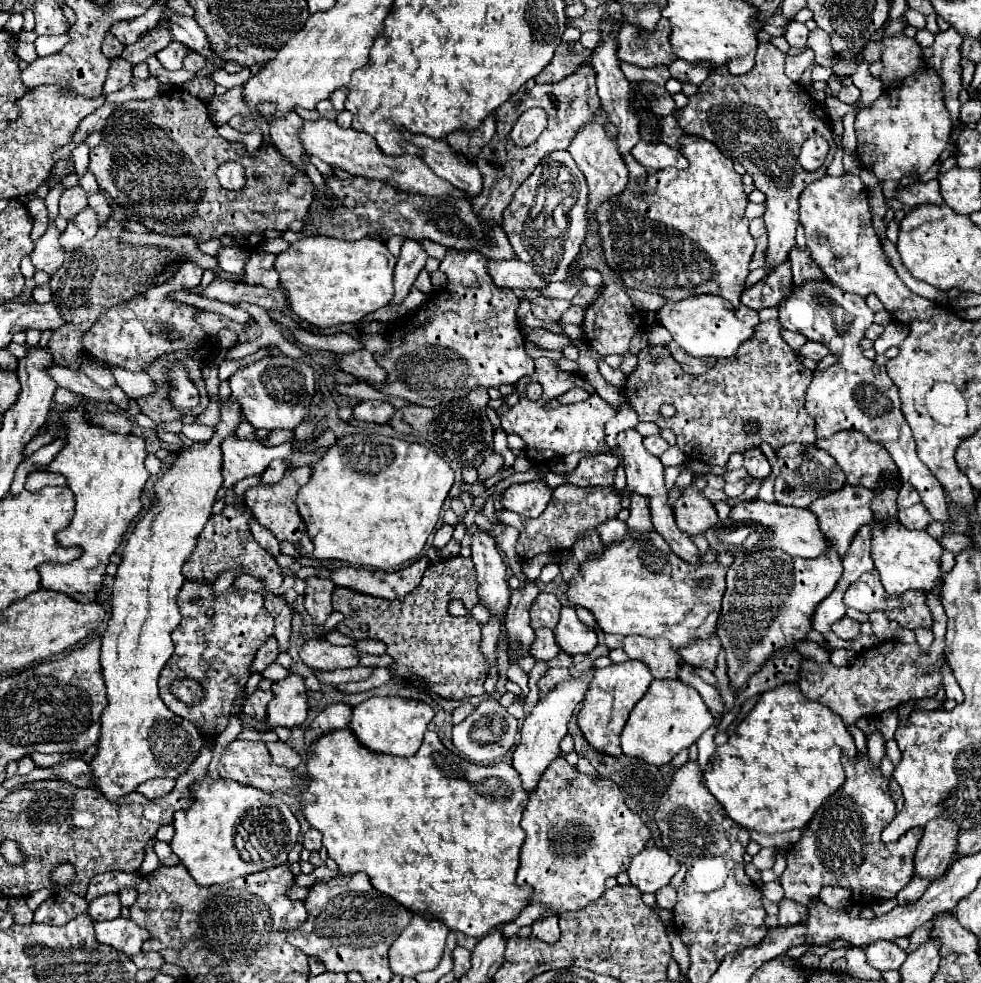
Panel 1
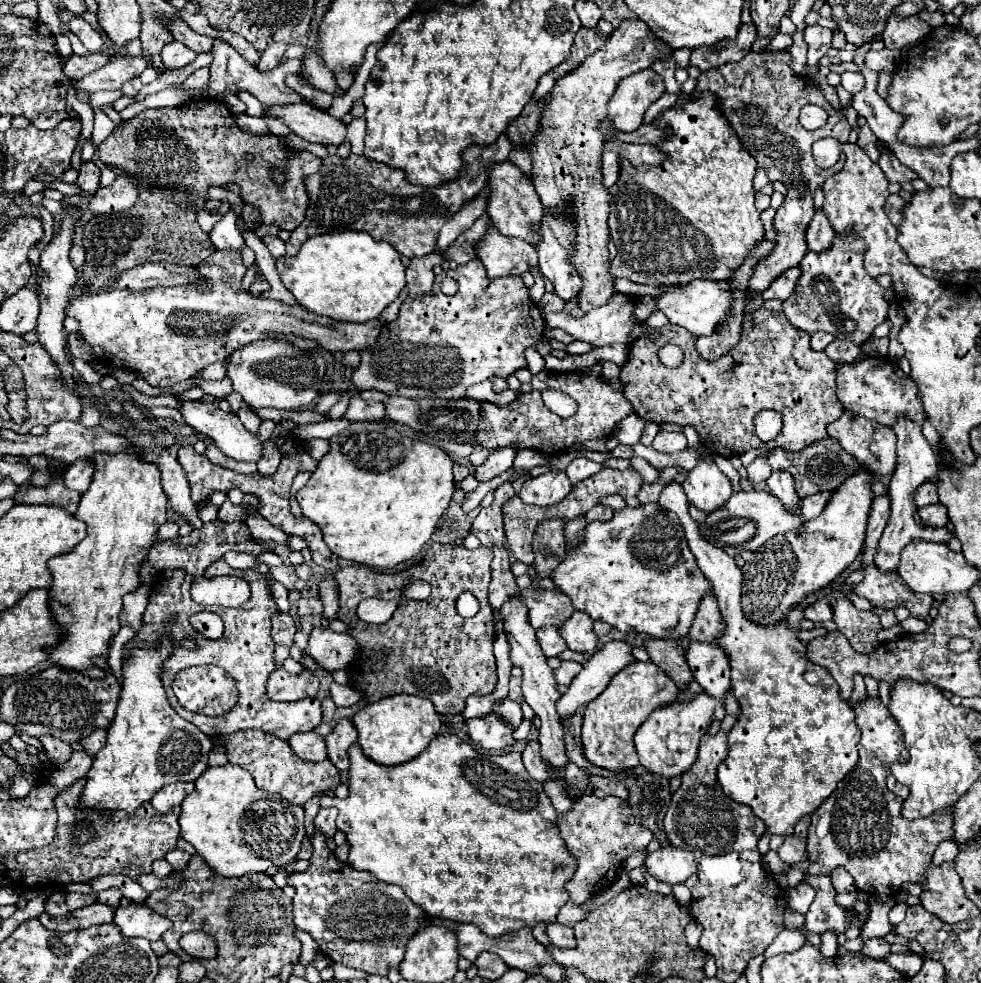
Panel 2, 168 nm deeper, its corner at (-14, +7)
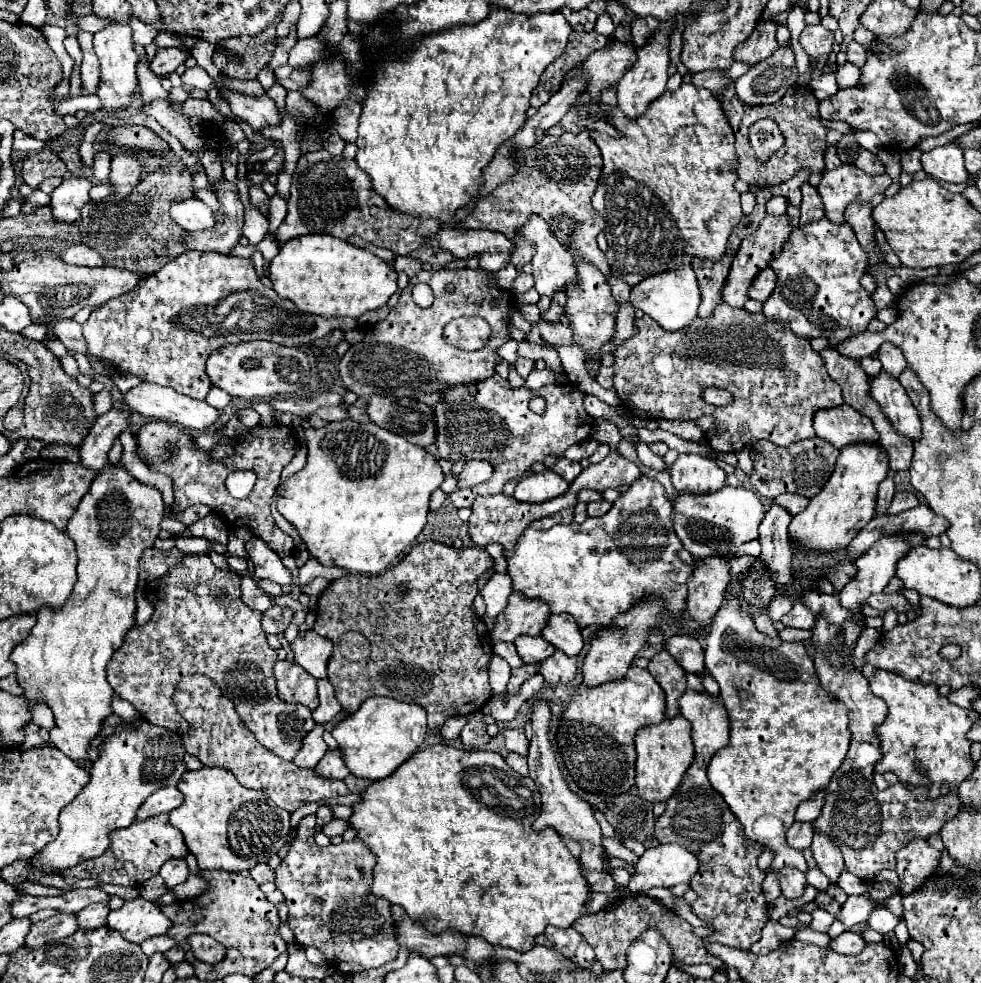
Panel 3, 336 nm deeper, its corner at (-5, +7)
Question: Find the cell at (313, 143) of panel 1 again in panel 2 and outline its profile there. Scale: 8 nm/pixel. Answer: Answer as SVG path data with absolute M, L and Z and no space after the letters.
M308 102L286 104L286 106L266 106L264 114L278 116L286 126L290 126L306 142L318 142L322 146L340 146L346 140L346 124L328 112L320 112Z

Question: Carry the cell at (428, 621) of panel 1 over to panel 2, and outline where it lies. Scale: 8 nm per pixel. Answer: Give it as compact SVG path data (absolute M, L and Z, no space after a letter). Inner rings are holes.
M432 544L424 556L424 560L418 566L412 566L404 572L398 574L382 574L382 572L372 572L366 566L348 566L340 568L336 572L336 580L340 586L340 610L338 618L344 620L352 628L352 636L360 644L362 654L358 656L358 662L350 664L348 670L352 674L352 684L356 690L364 692L364 698L368 702L376 702L384 696L392 694L414 694L420 698L428 698L434 702L438 714L460 714L464 710L464 702L470 694L486 696L494 690L496 686L496 662L492 654L492 642L494 642L494 618L492 618L492 608L488 604L488 584L492 580L492 550L488 546L480 546L476 550L468 550L464 546L452 546L452 544ZM410 578L420 578L426 580L432 586L432 592L426 600L404 600L404 586L406 580ZM470 590L478 602L480 602L480 612L472 618L462 618L456 612L456 598L460 592ZM364 598L384 598L384 600L398 600L398 608L394 616L382 624L366 624L356 616L356 606ZM376 654L384 656L384 666L376 666Z

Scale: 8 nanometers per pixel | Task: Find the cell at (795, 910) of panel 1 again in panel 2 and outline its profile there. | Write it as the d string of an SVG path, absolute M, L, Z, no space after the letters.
M800 882L796 888L792 888L792 890L788 892L788 904L790 904L790 908L794 908L796 912L806 914L808 908L810 908L810 904L812 904L812 900L814 900L814 894L816 894L816 892L814 892L806 882Z

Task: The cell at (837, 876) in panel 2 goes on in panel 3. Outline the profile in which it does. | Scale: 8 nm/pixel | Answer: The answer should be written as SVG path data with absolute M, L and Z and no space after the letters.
M815 832L811 850L819 870L835 884L837 876L843 872L843 856L839 854L839 848L835 848L835 844L831 844L831 840L823 836L823 832Z

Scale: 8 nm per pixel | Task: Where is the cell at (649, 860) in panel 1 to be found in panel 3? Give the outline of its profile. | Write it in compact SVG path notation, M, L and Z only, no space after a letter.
M661 844L645 850L635 868L637 874L629 882L629 890L633 894L647 894L655 886L671 888L689 882L699 870L699 860L679 844Z

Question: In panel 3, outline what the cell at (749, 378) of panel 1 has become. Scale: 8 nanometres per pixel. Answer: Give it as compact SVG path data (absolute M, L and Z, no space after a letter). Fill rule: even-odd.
M723 302L707 320L695 318L679 332L667 332L659 328L659 324L655 324L655 320L649 316L635 320L635 326L637 334L633 334L615 350L615 390L619 394L621 406L627 408L631 416L643 420L689 420L713 416L715 424L705 432L705 438L717 452L739 452L749 442L761 438L767 438L777 446L789 446L793 442L813 438L813 414L821 408L835 408L843 404L839 386L827 374L823 358L811 348L809 340L793 334L783 324L767 320L763 314L751 314L743 308L731 308ZM709 386L729 390L733 394L733 404L705 404L701 400L701 392Z

